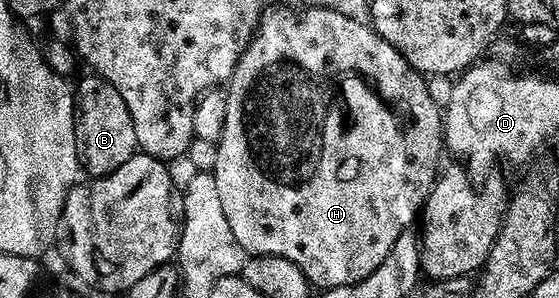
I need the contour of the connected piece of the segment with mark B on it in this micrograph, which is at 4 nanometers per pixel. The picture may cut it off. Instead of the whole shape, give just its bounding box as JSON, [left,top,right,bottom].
[73,75,137,177]

